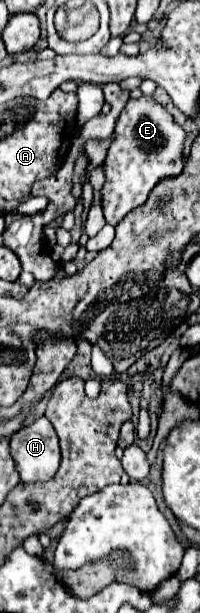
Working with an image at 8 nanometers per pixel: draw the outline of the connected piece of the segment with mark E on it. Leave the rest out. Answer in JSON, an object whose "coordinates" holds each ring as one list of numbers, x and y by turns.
{"coordinates":[[141,95,125,105,115,123,113,141,103,163,105,183,101,187,101,207,109,225,117,225,131,209,143,205,159,181,179,177,179,173,183,173,183,145,183,127,159,101]]}

